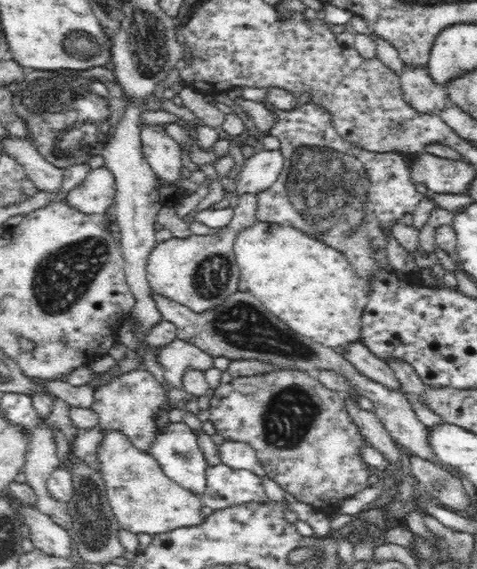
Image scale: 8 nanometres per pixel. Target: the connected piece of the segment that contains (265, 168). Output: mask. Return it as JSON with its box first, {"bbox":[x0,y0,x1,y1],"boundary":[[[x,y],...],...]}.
{"bbox":[235,150,284,194],"boundary":[[[262,150],[244,161],[235,182],[237,193],[257,194],[271,187],[284,168],[284,157],[280,150]]]}

